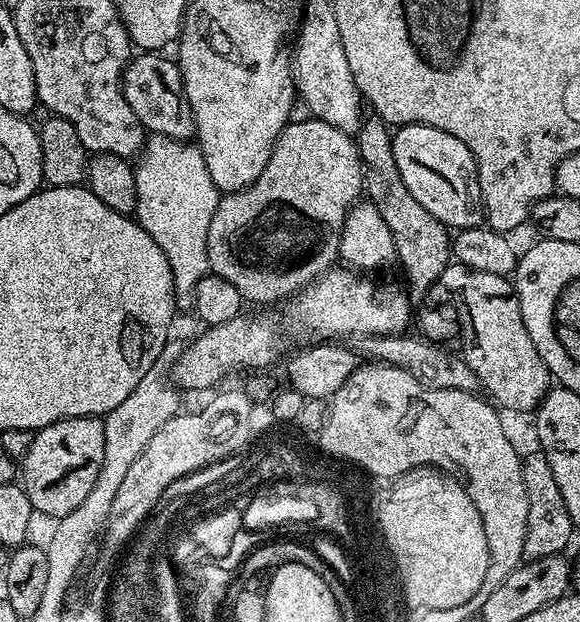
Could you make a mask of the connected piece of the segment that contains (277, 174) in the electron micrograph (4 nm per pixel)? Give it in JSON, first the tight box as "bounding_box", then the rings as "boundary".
{"bounding_box":[208,116,365,304],"boundary":[[[308,116],[305,119],[305,122],[289,121],[283,132],[276,138],[276,143],[272,145],[270,160],[266,160],[266,168],[262,168],[262,176],[258,176],[258,180],[251,182],[244,190],[223,195],[214,212],[214,220],[210,220],[208,265],[211,273],[222,276],[222,280],[230,280],[230,284],[234,284],[234,288],[238,288],[238,292],[248,304],[251,302],[280,302],[283,298],[288,297],[291,299],[299,294],[304,287],[324,275],[326,271],[333,269],[340,257],[340,237],[348,211],[361,201],[362,195],[365,193],[363,160],[360,158],[359,148],[353,135],[342,132],[317,118]]]}

